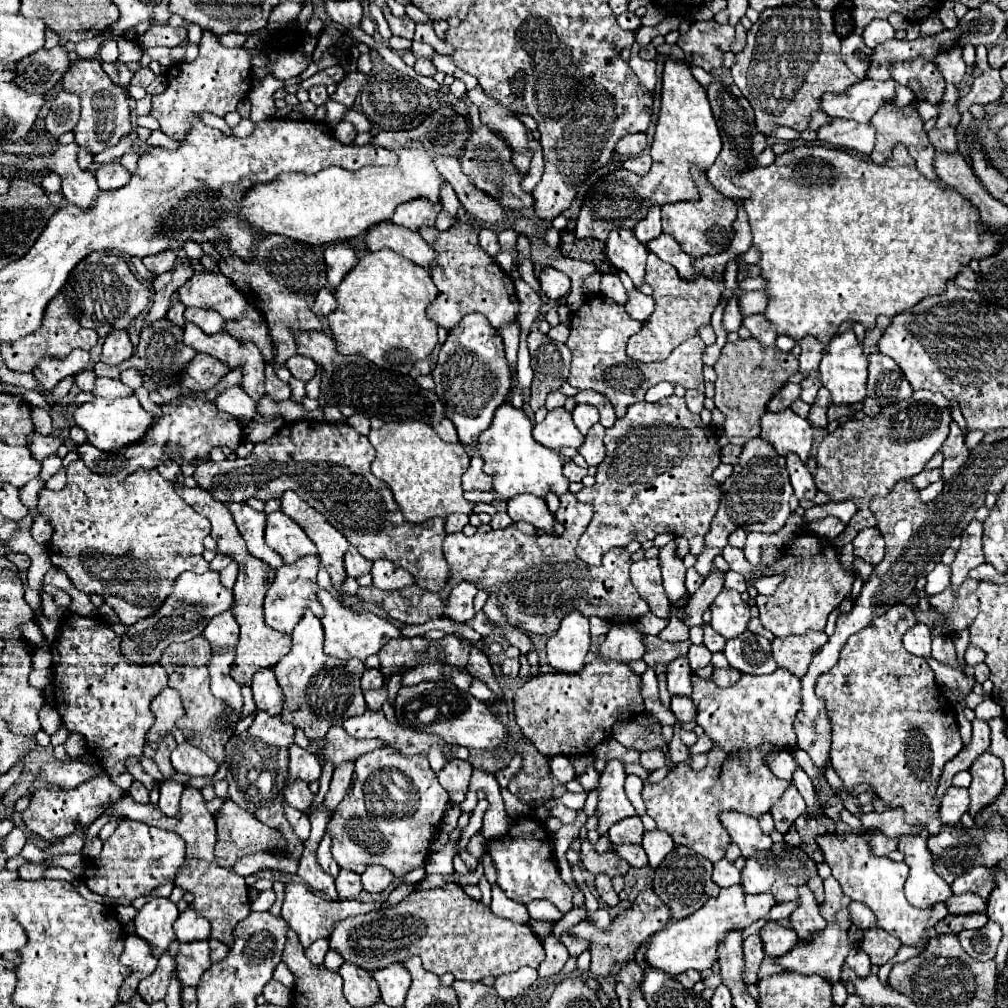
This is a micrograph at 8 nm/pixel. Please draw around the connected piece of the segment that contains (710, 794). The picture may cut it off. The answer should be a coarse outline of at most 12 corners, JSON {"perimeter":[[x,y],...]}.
{"perimeter":[[785,669],[723,689],[693,675],[709,765],[643,787],[647,815],[711,863],[721,811],[763,815],[787,789],[801,685]]}

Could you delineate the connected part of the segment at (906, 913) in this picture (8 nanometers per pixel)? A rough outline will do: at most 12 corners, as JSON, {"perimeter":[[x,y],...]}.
{"perimeter":[[861,833],[815,837],[833,877],[877,925],[923,947],[931,909],[903,895],[909,867]]}

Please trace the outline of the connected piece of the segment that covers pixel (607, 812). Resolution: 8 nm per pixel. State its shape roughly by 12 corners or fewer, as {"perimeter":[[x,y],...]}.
{"perimeter":[[609,761],[599,781],[599,835],[637,815],[623,791],[625,769]]}

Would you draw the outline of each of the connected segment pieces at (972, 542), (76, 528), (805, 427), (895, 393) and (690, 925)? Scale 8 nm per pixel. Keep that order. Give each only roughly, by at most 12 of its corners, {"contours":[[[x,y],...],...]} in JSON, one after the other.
{"contours":[[[981,521],[961,533],[961,547],[951,563],[951,589],[985,563]],[[157,469],[41,489],[49,559],[123,625],[203,573],[209,521]],[[791,409],[767,411],[759,437],[777,453],[807,461],[813,429]],[[869,355],[867,395],[885,407],[913,393],[899,365]],[[743,885],[671,921],[645,953],[671,977],[705,971],[733,929],[765,919],[777,901]]]}

